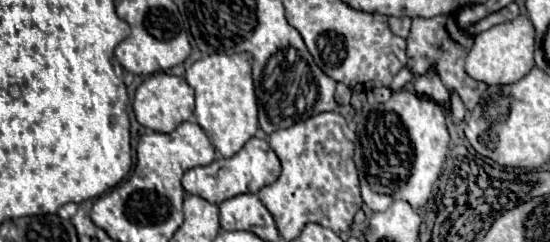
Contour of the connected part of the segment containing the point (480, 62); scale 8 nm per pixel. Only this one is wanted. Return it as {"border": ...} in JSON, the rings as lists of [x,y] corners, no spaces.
{"border":[[[518,16],[474,36],[474,46],[466,56],[470,78],[486,84],[512,84],[534,68],[534,26],[528,16]]]}

